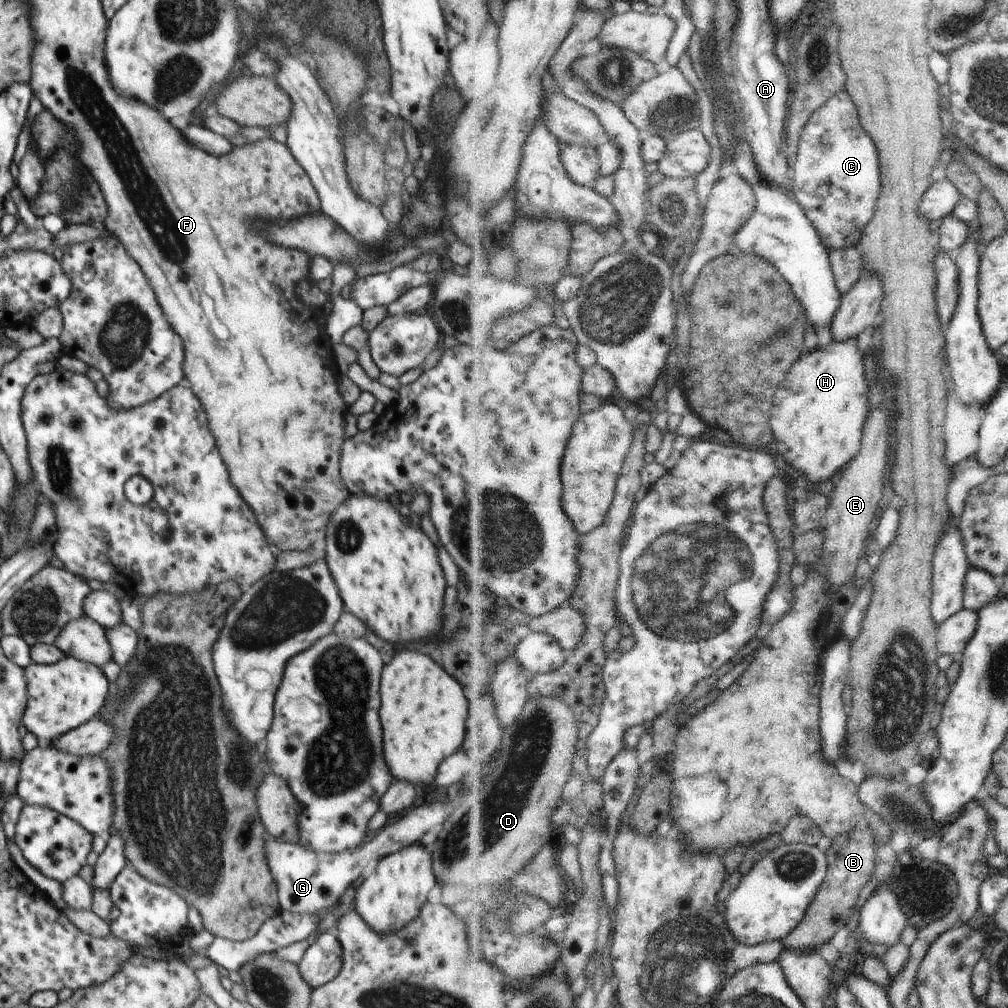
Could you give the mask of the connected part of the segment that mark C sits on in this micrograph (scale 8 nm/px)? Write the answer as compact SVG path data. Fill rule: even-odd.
M846 90L834 96L808 122L794 169L794 196L817 225L826 246L830 250L860 247L882 194L882 158L874 138L860 122L854 98Z

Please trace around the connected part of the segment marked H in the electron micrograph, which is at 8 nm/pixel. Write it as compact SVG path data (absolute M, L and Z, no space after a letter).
M834 340L828 348L804 355L782 384L771 418L775 448L782 465L799 471L809 486L838 480L844 468L858 458L863 447L862 432L870 416L870 384L866 378L866 356L862 354L858 340L839 343Z

